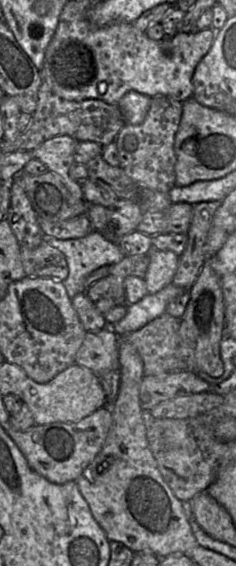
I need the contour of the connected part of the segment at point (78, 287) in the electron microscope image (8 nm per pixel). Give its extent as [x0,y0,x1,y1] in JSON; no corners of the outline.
[43,231,125,299]

